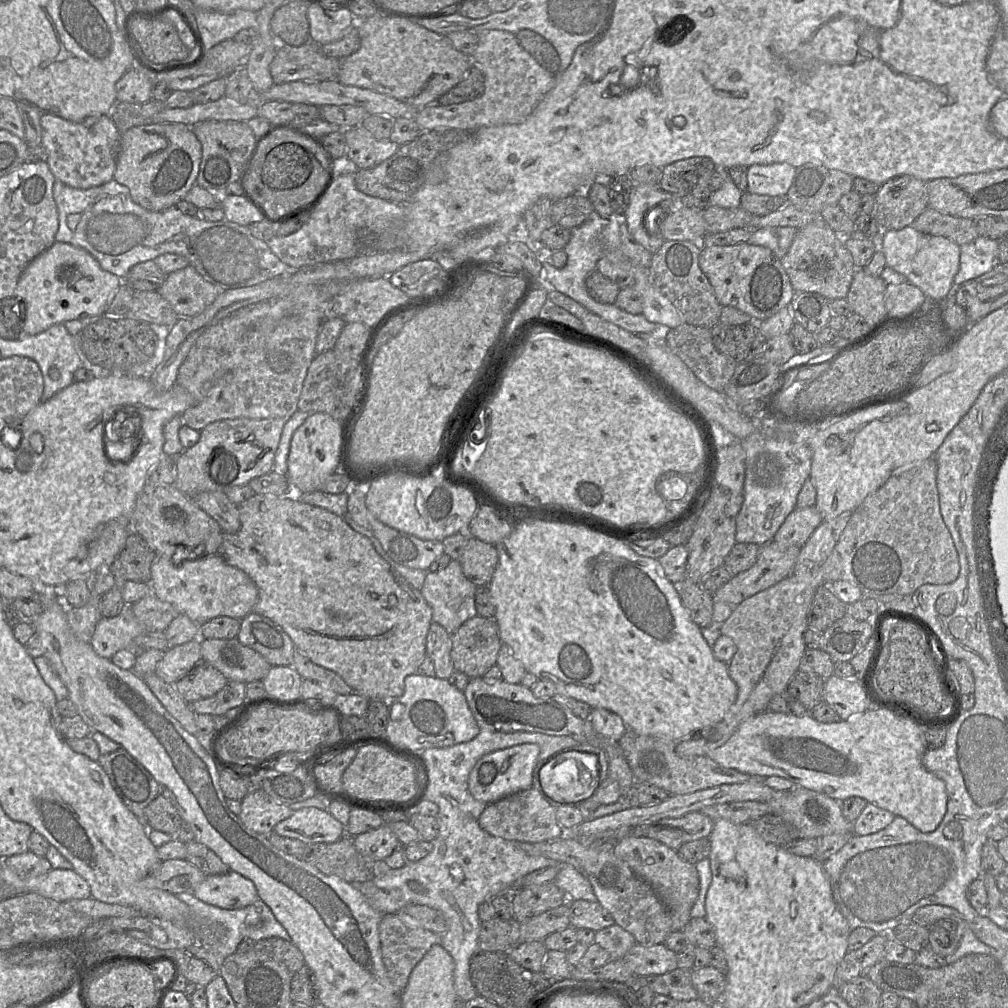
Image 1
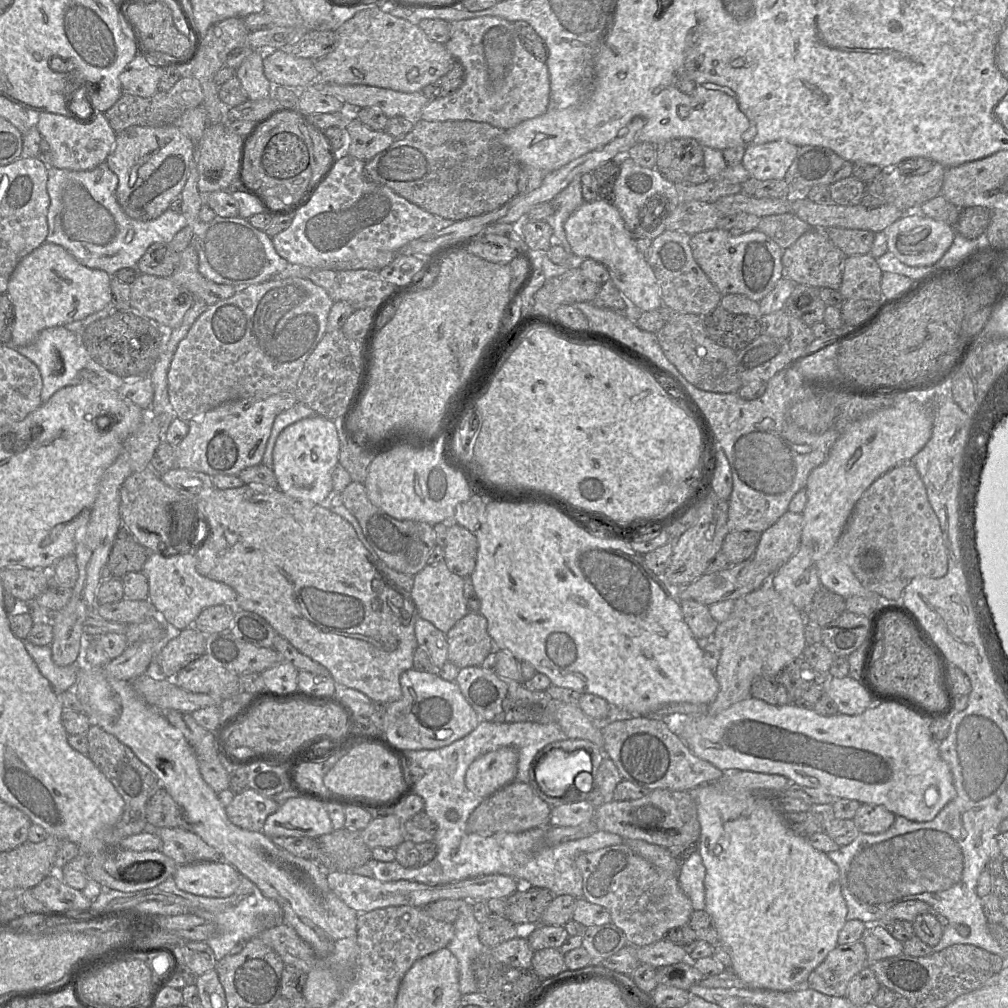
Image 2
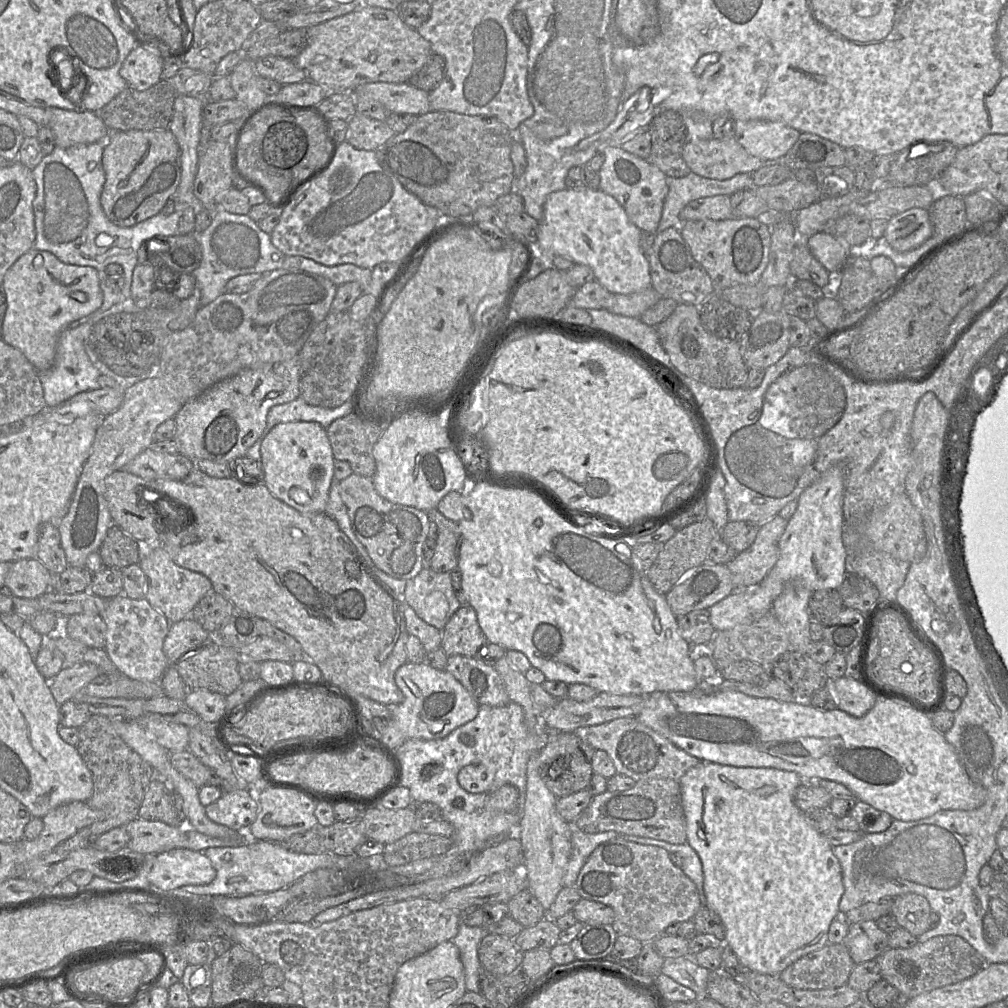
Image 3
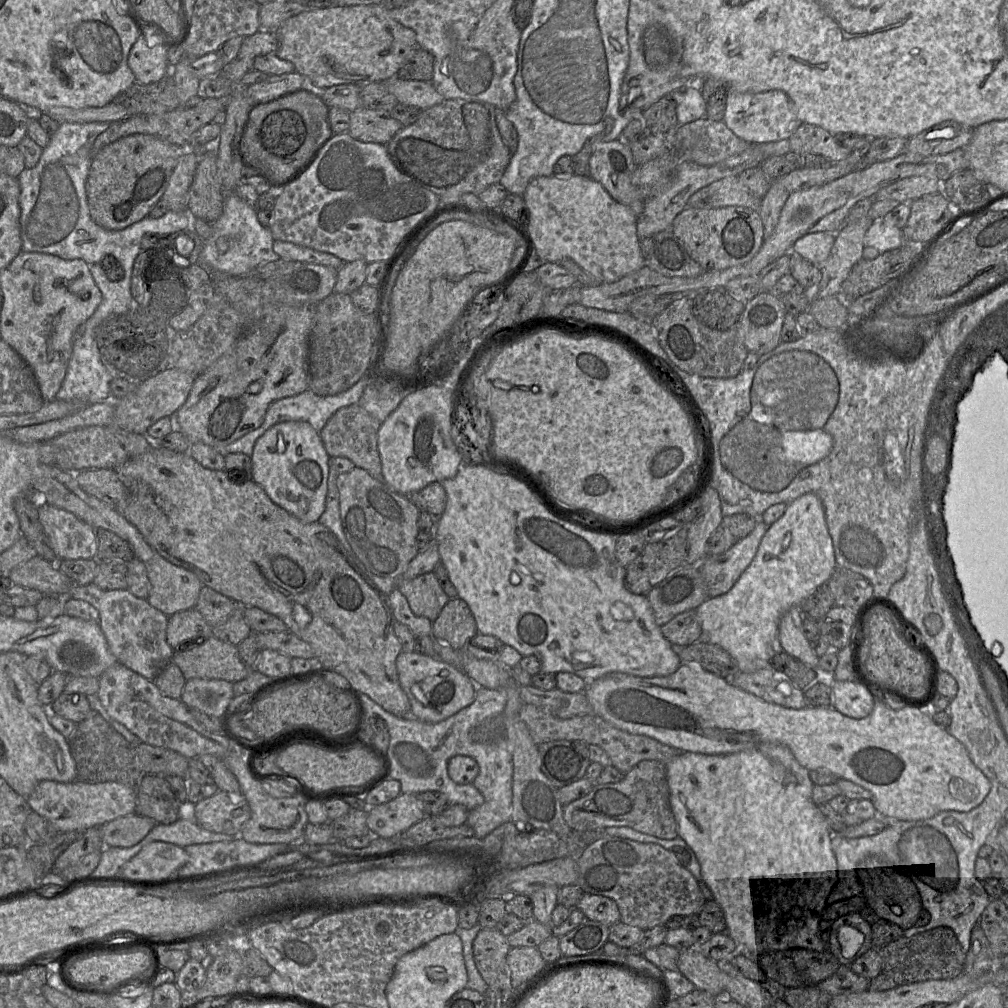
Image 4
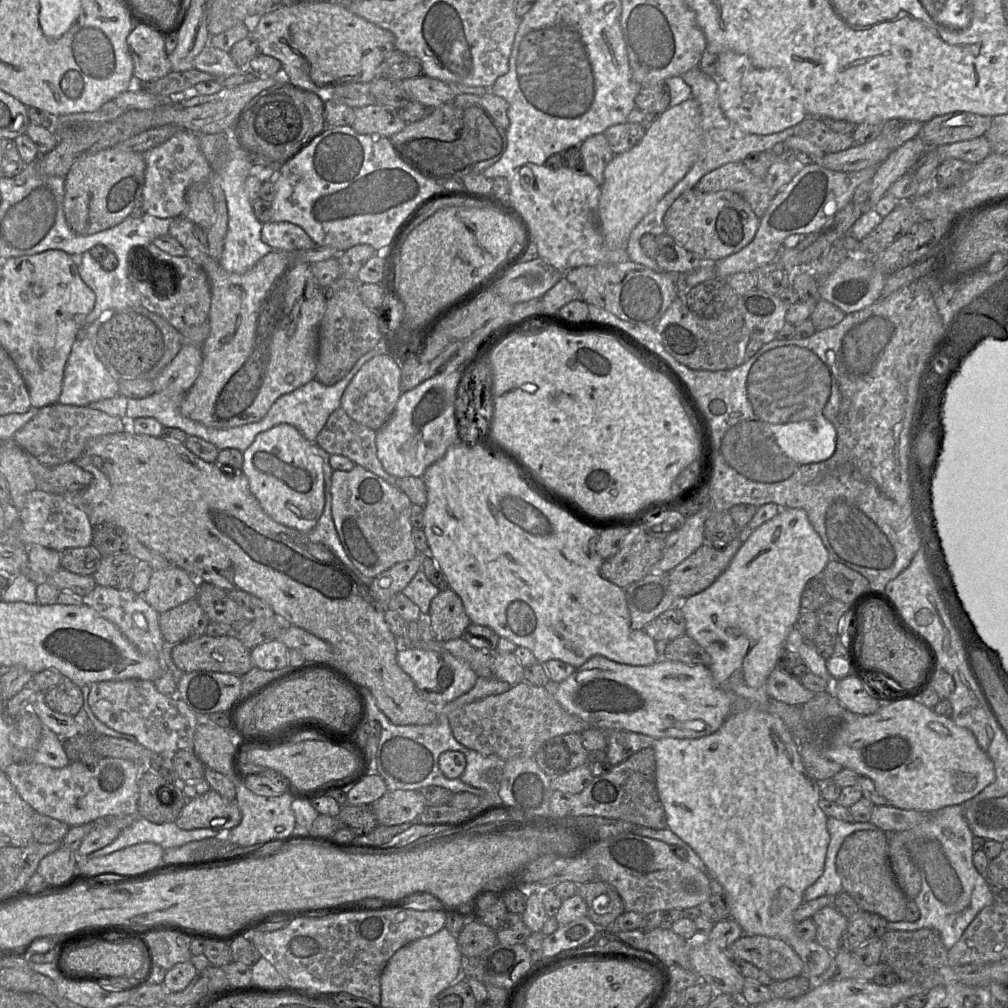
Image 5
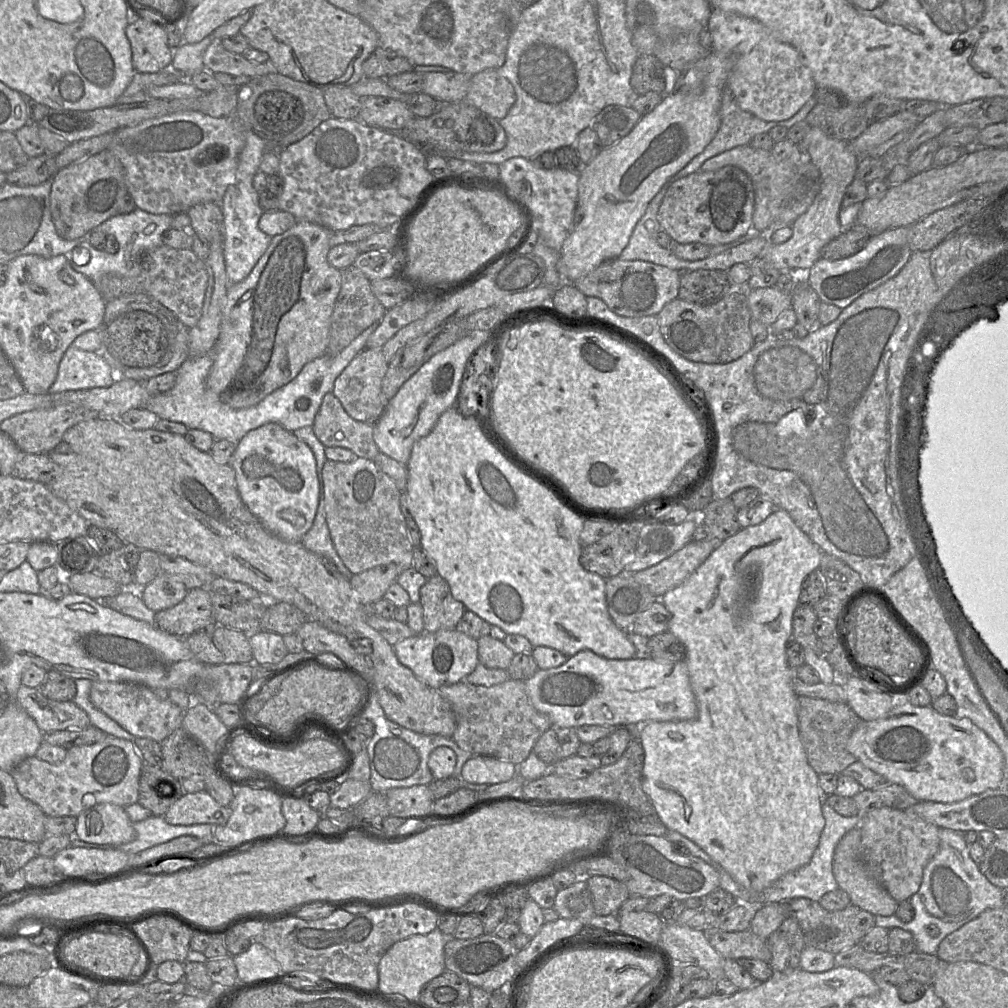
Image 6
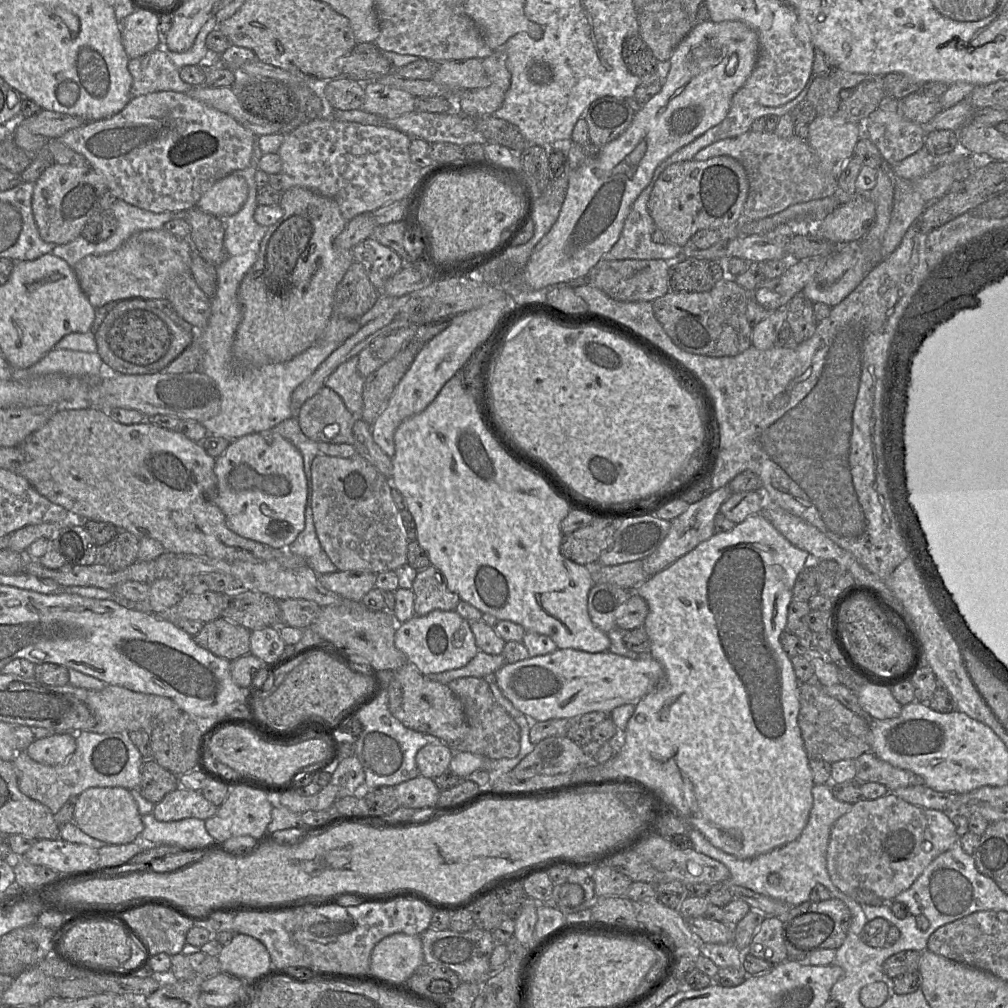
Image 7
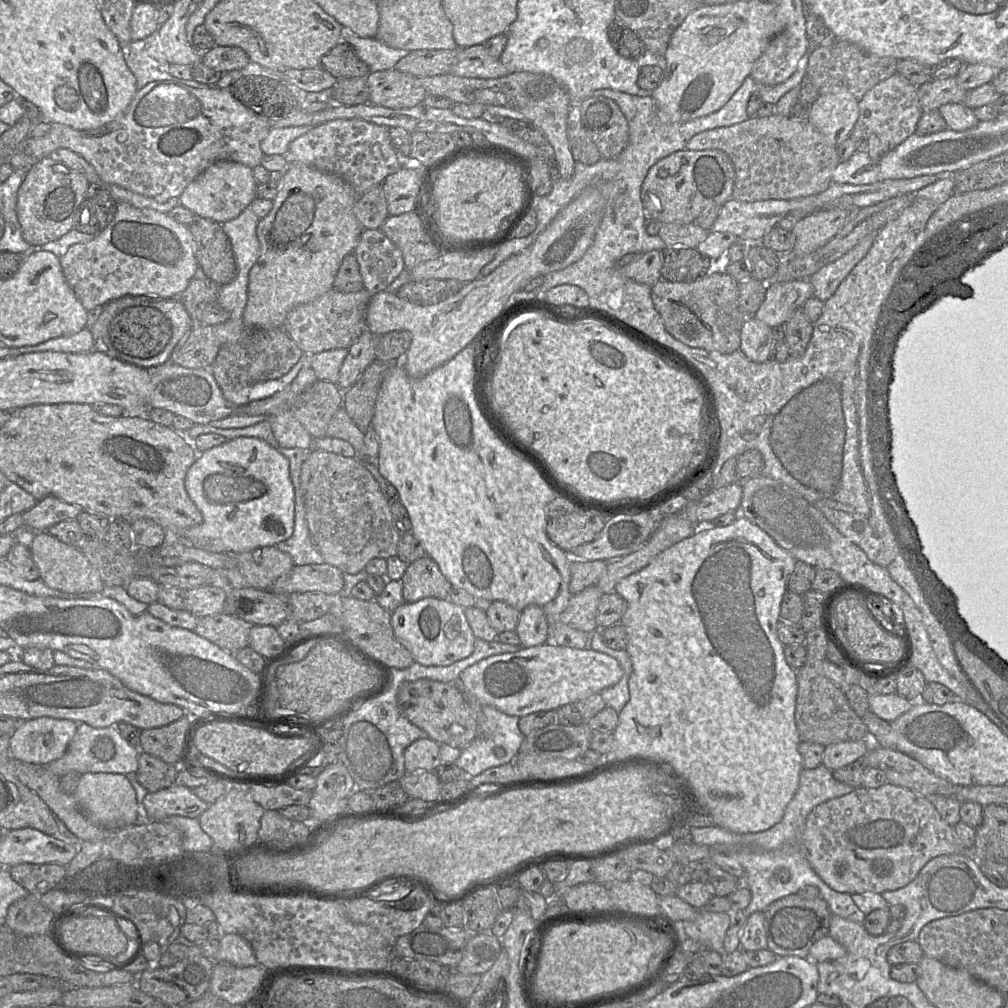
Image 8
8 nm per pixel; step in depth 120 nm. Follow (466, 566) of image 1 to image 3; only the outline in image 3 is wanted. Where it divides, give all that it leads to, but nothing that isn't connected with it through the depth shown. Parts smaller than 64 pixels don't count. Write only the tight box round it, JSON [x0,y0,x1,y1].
[425,508,459,572]

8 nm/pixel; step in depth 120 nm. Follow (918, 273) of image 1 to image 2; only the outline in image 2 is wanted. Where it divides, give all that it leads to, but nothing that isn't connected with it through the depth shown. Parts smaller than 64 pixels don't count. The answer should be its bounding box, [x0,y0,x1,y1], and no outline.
[884,211,955,267]

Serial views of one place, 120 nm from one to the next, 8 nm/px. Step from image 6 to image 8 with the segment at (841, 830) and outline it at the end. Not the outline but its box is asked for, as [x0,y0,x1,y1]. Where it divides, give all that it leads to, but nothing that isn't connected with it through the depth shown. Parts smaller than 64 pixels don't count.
[690,763,854,915]

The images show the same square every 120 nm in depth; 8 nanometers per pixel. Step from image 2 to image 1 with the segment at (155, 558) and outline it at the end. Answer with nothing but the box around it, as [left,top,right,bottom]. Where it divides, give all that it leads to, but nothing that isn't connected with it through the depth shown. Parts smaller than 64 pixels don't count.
[151,554,258,625]

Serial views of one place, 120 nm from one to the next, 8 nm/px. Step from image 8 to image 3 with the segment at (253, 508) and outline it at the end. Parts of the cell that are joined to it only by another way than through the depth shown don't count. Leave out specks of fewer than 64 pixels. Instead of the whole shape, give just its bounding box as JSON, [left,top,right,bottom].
[260,421,335,513]

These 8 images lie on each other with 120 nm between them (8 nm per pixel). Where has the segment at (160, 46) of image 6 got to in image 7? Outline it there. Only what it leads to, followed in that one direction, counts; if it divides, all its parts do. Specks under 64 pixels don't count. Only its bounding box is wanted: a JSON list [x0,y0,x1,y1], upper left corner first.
[122,10,162,59]

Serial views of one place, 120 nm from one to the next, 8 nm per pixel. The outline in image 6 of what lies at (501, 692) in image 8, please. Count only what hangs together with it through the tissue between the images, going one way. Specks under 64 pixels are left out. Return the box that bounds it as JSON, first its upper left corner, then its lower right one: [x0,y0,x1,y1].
[525,650,698,727]

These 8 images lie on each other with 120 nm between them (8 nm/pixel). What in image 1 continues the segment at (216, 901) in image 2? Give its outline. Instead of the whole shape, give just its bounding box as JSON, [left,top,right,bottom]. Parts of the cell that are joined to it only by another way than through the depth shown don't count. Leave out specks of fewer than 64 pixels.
[177,893,291,966]

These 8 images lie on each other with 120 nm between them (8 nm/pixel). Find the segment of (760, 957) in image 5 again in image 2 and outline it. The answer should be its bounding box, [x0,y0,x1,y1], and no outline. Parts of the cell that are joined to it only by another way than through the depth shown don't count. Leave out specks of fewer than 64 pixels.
[807,941,868,997]

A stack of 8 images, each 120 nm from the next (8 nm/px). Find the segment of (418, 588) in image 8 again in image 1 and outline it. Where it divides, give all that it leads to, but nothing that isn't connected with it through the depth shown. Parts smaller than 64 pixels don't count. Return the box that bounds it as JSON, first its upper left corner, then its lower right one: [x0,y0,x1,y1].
[450,615,502,678]

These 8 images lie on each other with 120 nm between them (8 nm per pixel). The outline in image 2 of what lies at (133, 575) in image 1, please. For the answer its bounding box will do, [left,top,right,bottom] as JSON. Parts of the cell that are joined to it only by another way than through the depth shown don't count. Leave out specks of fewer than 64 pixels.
[107,526,149,579]

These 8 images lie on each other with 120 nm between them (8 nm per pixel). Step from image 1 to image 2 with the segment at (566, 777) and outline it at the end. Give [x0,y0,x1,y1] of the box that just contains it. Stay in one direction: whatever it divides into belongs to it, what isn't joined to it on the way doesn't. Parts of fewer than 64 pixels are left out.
[534,749,592,797]

